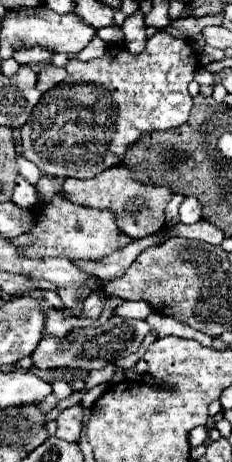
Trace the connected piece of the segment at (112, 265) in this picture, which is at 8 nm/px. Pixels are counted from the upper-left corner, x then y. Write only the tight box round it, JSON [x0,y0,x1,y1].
[74,231,162,281]

